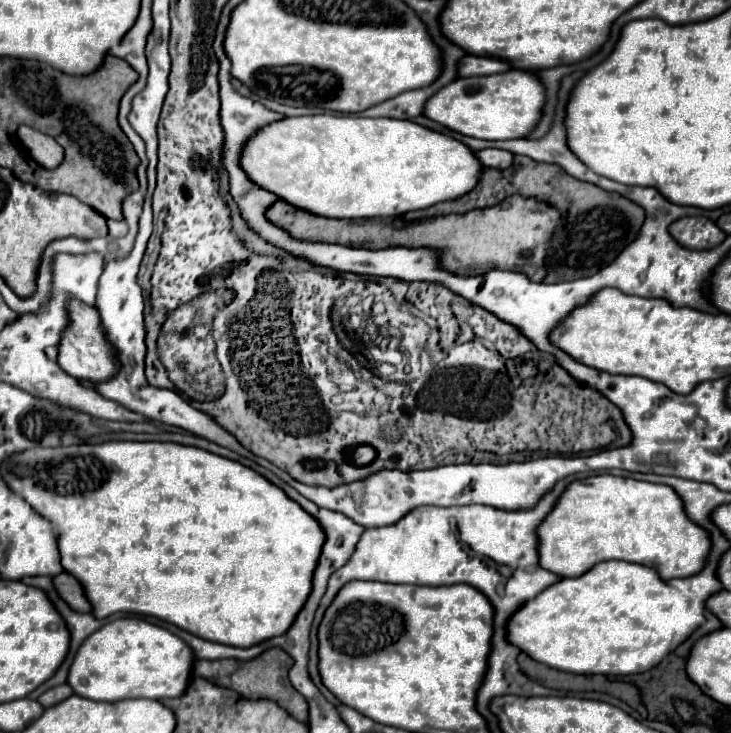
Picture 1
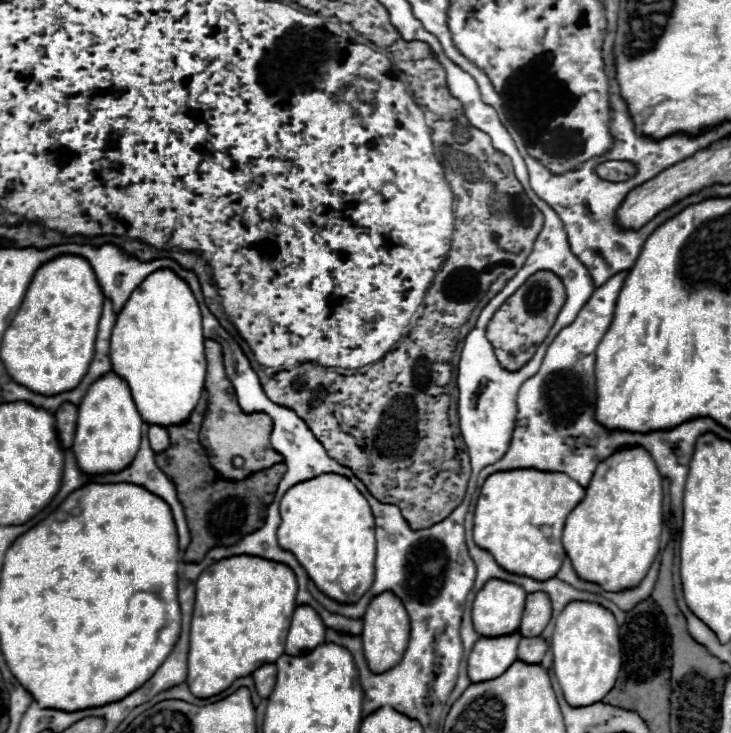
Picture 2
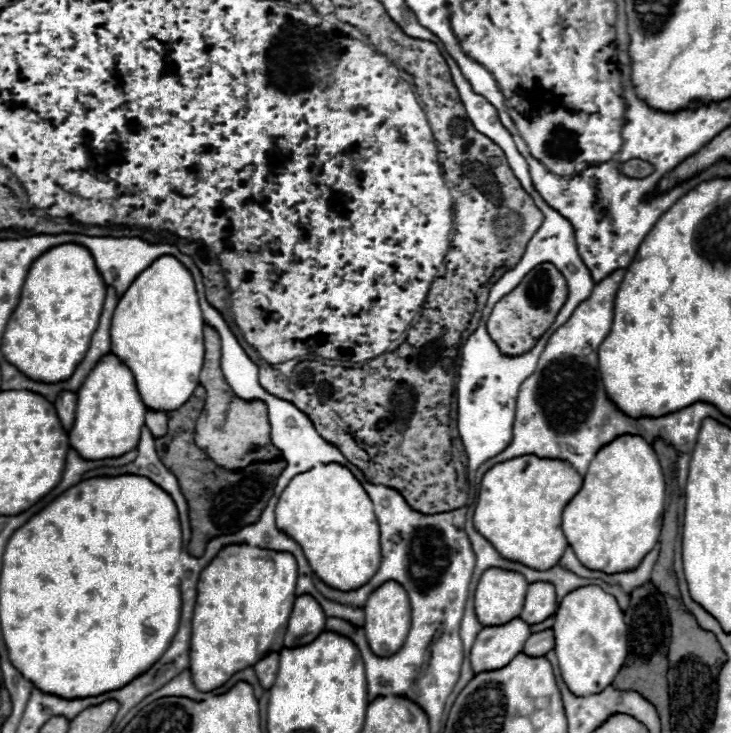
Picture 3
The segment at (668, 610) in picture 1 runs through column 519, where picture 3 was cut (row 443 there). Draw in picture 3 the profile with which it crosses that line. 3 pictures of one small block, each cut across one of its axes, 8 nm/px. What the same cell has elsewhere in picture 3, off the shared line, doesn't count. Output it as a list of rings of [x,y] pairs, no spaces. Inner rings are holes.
[[[624,434],[606,444],[588,466],[580,492],[562,514],[562,532],[576,558],[586,568],[606,574],[636,570],[660,536],[664,486],[658,456],[644,438]]]

